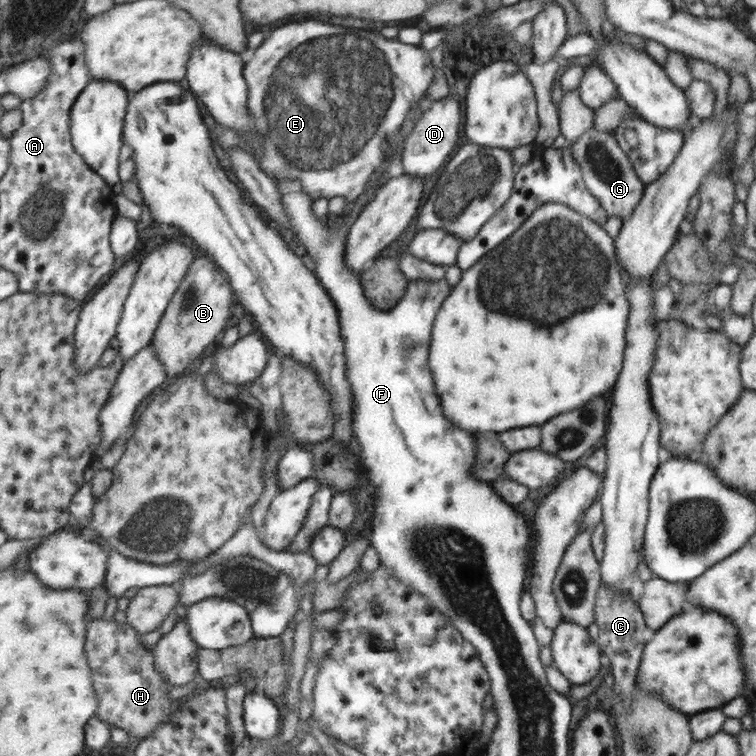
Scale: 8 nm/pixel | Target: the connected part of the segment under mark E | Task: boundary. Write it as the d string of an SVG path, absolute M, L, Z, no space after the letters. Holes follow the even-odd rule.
M299 22L273 30L246 62L244 76L249 86L249 112L257 122L257 132L266 139L260 169L274 179L301 180L305 192L315 201L343 196L348 202L354 202L379 169L389 141L397 136L412 112L411 104L427 90L433 68L427 52L420 46L403 44L395 38L387 40L373 32L365 32L365 38L361 38L357 30L333 30L331 24L323 22ZM311 30L313 38L319 34L333 36L307 42Z

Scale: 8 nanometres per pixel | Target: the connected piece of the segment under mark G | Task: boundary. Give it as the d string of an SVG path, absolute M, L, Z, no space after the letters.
M592 125L585 134L579 134L579 138L567 143L567 146L572 150L572 157L583 172L584 185L589 194L600 202L608 215L620 218L621 221L631 216L632 210L643 197L645 184L636 175L632 163L620 149L620 145L613 135L607 134L603 130L595 130Z

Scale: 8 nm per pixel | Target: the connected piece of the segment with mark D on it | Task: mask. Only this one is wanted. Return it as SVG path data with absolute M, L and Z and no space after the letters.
M447 95L441 99L432 101L429 108L423 112L413 125L412 131L406 136L401 151L401 168L403 173L415 178L427 178L447 160L451 154L455 140L457 140L457 130L459 130L459 104L453 100L453 96Z

